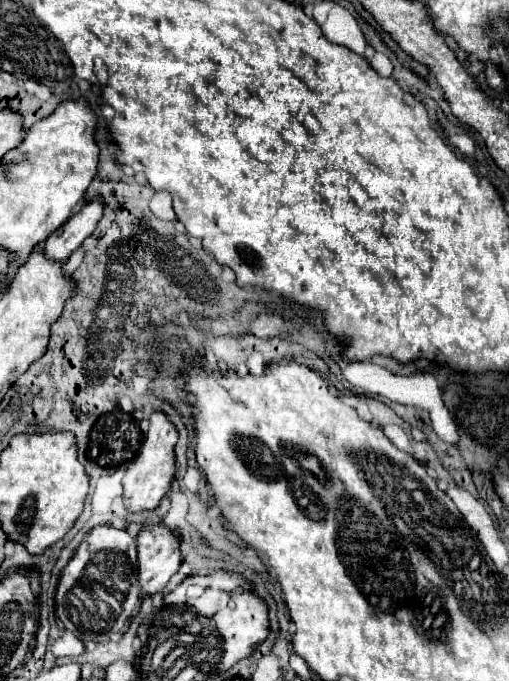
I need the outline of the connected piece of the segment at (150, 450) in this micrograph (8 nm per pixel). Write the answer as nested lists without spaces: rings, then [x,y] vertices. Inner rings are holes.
[[[154,413],[150,419],[150,429],[142,439],[142,445],[136,453],[136,457],[132,461],[128,461],[126,473],[124,473],[124,507],[130,513],[136,511],[152,511],[160,505],[160,501],[164,499],[164,495],[168,493],[174,475],[176,475],[176,467],[174,467],[174,445],[178,441],[178,433],[174,429],[174,425],[168,421],[168,417],[164,413]]]

